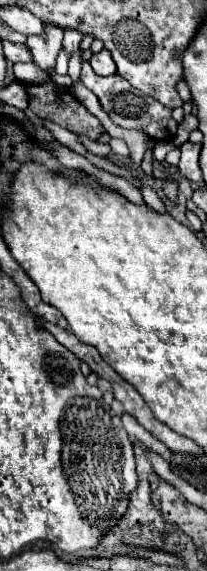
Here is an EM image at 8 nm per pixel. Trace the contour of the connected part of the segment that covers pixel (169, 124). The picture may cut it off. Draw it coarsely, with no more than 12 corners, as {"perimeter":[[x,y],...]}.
{"perimeter":[[88,61],[80,81],[108,117],[156,141],[176,135],[172,109]]}

